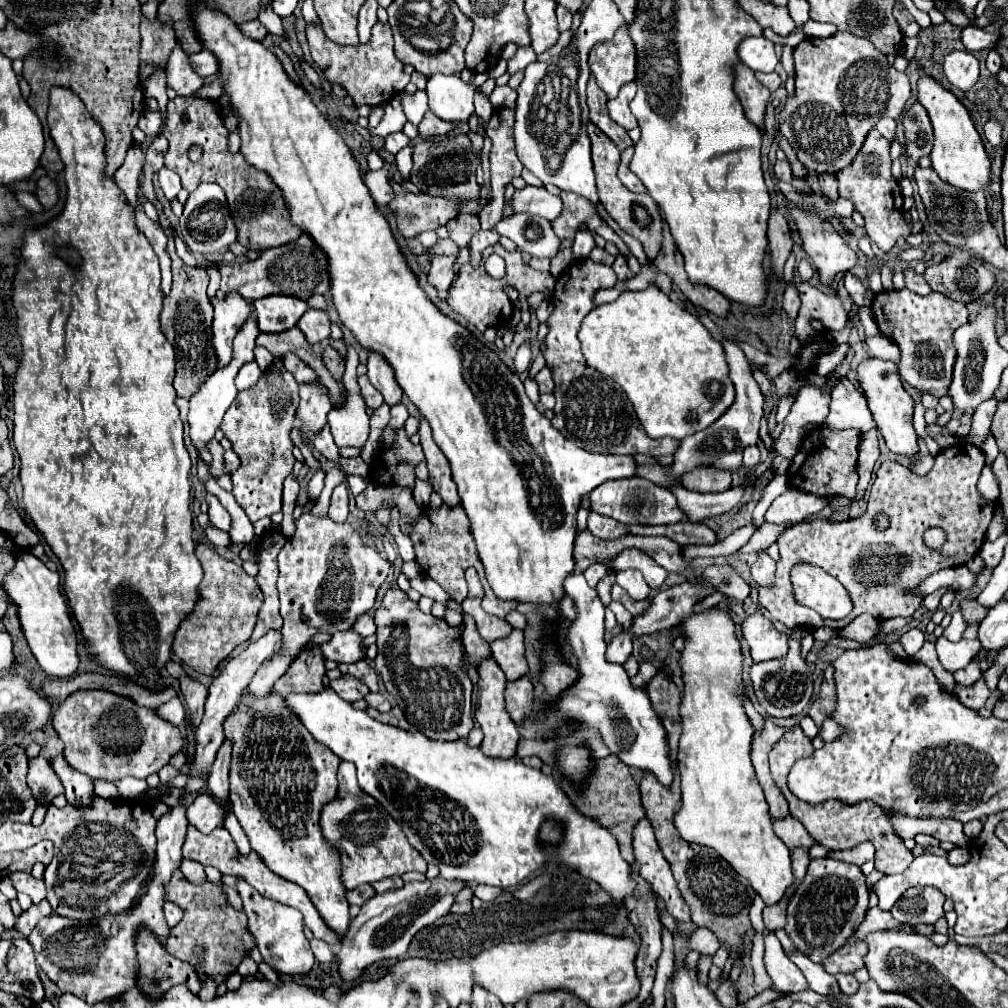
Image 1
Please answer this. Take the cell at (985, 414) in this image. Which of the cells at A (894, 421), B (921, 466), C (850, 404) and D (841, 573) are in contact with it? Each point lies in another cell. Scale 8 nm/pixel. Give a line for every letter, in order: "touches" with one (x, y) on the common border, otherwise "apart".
A: apart
B: apart
C: apart
D: touches (973, 443)

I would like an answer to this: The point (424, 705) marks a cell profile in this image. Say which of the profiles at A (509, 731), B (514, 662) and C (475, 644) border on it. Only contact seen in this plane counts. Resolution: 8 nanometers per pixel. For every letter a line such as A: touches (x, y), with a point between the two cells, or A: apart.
A: touches (473, 717)
B: apart
C: touches (462, 636)

